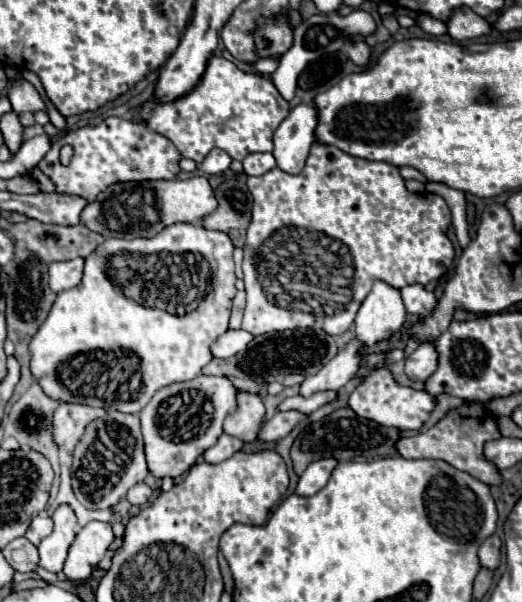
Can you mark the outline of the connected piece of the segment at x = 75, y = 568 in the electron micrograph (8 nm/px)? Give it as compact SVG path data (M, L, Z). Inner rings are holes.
M88 522L72 542L68 558L64 564L64 574L74 582L84 582L90 578L94 566L106 554L112 544L114 534L108 522Z

